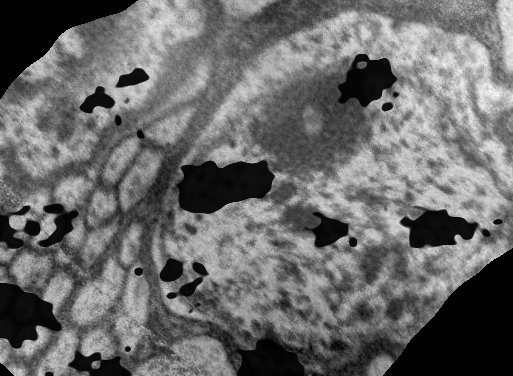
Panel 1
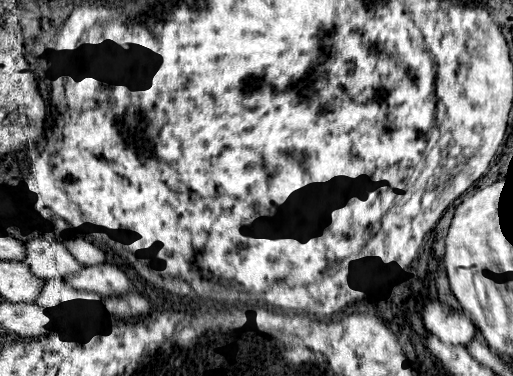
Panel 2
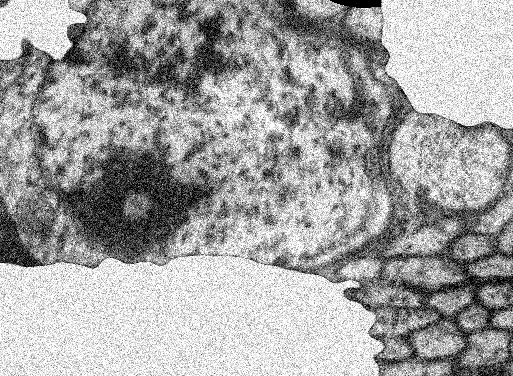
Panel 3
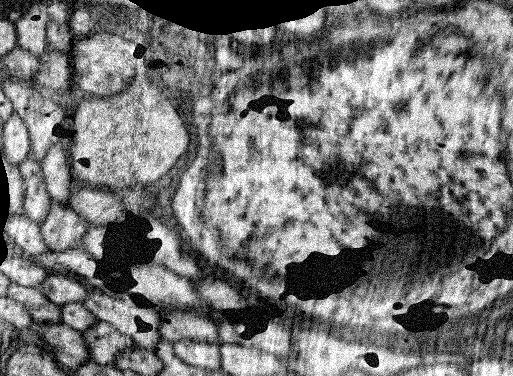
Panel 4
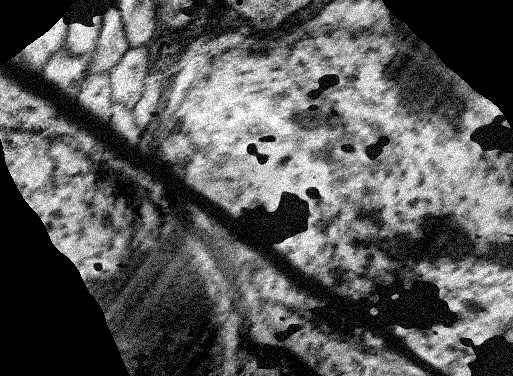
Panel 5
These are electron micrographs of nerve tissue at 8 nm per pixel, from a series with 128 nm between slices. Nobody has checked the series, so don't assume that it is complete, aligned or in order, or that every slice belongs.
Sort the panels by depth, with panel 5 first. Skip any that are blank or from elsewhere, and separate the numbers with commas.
5, 2, 3, 1, 4

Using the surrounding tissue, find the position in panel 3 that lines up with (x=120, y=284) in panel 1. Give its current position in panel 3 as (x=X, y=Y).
(x=381, y=266)

